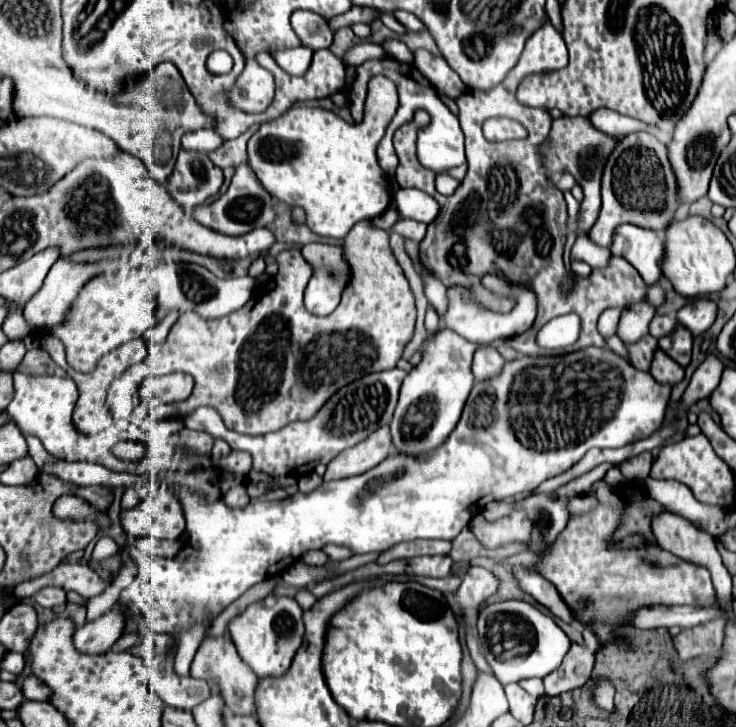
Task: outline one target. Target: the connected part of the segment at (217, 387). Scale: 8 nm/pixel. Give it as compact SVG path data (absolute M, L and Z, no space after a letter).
M372 221L356 223L346 235L344 257L348 257L348 263L352 265L352 285L344 289L340 305L328 317L312 315L304 307L302 297L306 289L306 277L312 275L312 267L304 261L300 249L296 247L282 251L277 256L280 269L274 279L258 285L244 309L232 311L218 319L204 319L196 311L182 313L172 327L172 333L176 335L168 337L176 343L172 347L164 345L164 375L172 371L190 373L196 385L186 401L176 403L178 415L184 417L200 405L210 405L222 415L228 429L244 435L266 435L286 427L288 423L312 419L322 405L348 383L370 373L394 369L402 359L406 343L414 335L416 307L410 285L390 251L388 233L374 227Z

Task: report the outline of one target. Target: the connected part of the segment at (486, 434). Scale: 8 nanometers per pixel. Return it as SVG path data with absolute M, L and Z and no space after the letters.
M584 349L584 351L576 351L576 353L570 353L570 355L562 355L562 357L520 357L520 359L514 359L510 363L506 363L504 373L500 373L500 377L494 377L492 381L474 383L472 393L470 393L470 397L466 401L460 423L456 425L456 429L452 431L448 441L440 449L436 449L436 453L428 453L428 457L408 461L408 457L396 457L396 453L394 453L394 455L388 455L380 465L376 465L374 469L370 469L370 471L366 471L362 475L322 483L312 493L296 493L296 495L292 495L292 497L288 497L284 501L254 501L254 503L250 501L242 509L232 509L222 499L210 503L204 495L196 493L194 489L190 489L186 485L176 485L172 489L174 489L174 495L178 497L178 501L184 507L189 541L188 545L174 559L160 559L160 557L152 559L152 557L148 557L148 561L136 561L139 568L141 595L143 601L148 604L148 609L150 609L143 616L142 623L147 630L152 632L178 635L180 643L178 643L178 657L174 659L174 673L180 675L180 677L188 677L190 675L190 663L192 663L192 659L196 655L196 649L200 647L200 641L202 641L204 631L208 629L210 621L220 611L224 611L232 601L236 601L242 593L246 593L252 585L264 581L270 575L280 575L286 567L290 567L296 559L300 559L302 553L306 553L310 549L322 549L328 543L348 547L352 553L360 555L360 553L370 553L370 551L386 551L386 549L390 549L390 547L394 547L394 545L398 545L402 541L412 541L412 539L446 539L446 541L452 541L468 525L470 511L480 511L480 507L482 507L482 503L486 503L488 495L490 495L490 501L502 501L502 499L508 499L508 497L514 497L514 495L520 495L520 493L532 493L542 481L546 481L550 477L556 477L556 475L564 473L566 469L570 469L592 447L598 447L598 449L612 447L614 449L614 447L624 447L624 445L628 445L632 441L638 441L642 437L648 437L648 433L654 433L660 427L660 423L664 421L668 397L670 397L670 387L668 385L660 385L658 381L652 381L652 375L636 371L628 361L624 361L622 357L618 357L616 353L606 351L606 349Z

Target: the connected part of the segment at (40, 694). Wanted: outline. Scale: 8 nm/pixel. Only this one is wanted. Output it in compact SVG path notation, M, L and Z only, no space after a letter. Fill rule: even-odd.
M26 677L20 679L20 687L26 699L30 701L50 701L52 699L52 689L48 685L44 685L38 677Z

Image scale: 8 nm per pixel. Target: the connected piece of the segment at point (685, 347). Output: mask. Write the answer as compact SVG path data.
M678 325L676 333L672 333L668 337L662 337L658 341L658 347L664 353L668 353L668 357L672 357L678 365L688 367L690 353L692 353L692 335L690 335L690 331L686 327Z

